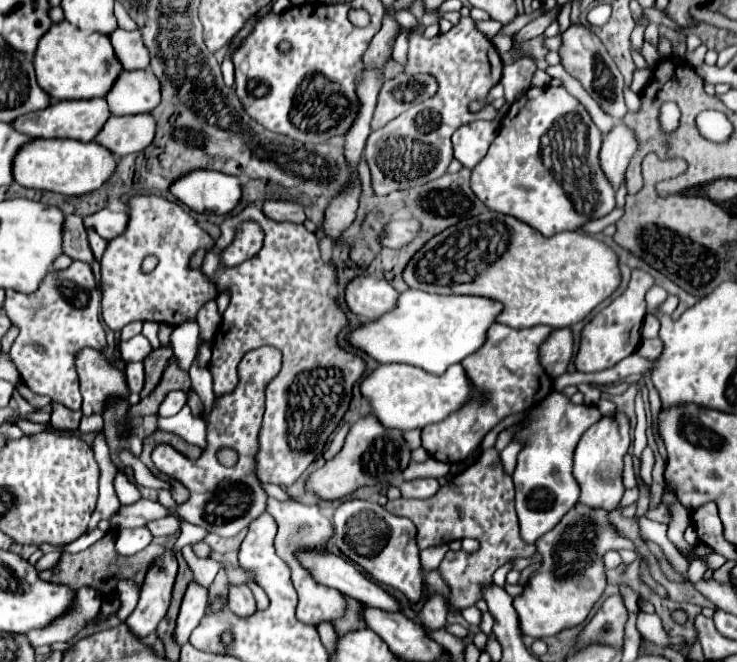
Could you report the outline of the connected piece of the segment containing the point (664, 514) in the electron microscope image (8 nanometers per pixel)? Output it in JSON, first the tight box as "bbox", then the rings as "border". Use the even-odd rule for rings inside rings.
{"bbox":[645,503,669,523],"border":[[[661,503],[657,509],[647,509],[647,513],[645,513],[645,517],[647,519],[651,519],[651,521],[659,521],[659,523],[669,523],[669,511],[667,511],[667,507]]]}

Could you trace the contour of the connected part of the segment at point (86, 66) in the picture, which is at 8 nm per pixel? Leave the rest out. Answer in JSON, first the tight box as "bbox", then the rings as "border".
{"bbox":[33,21,123,101],"border":[[[67,21],[53,23],[45,37],[41,37],[35,49],[33,65],[39,87],[55,101],[105,97],[119,73],[123,71],[105,35],[85,33]]]}

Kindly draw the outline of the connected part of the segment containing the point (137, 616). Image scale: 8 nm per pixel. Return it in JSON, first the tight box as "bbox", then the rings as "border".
{"bbox":[125,549,179,639],"border":[[[165,549],[165,553],[149,565],[139,603],[125,621],[139,639],[155,631],[159,621],[165,617],[171,603],[171,591],[177,577],[177,569],[179,565],[171,549]]]}

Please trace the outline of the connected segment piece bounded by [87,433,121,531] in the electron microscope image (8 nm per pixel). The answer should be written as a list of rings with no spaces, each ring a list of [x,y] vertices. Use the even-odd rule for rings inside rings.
[[[103,433],[95,439],[93,451],[95,451],[95,457],[97,457],[97,465],[101,469],[101,477],[99,477],[99,501],[97,501],[97,507],[93,511],[93,517],[91,517],[87,531],[93,531],[101,519],[109,519],[111,515],[115,515],[119,505],[121,505],[117,495],[115,495],[115,489],[113,489],[113,479],[115,479],[117,469],[111,461],[109,447],[105,443]]]

